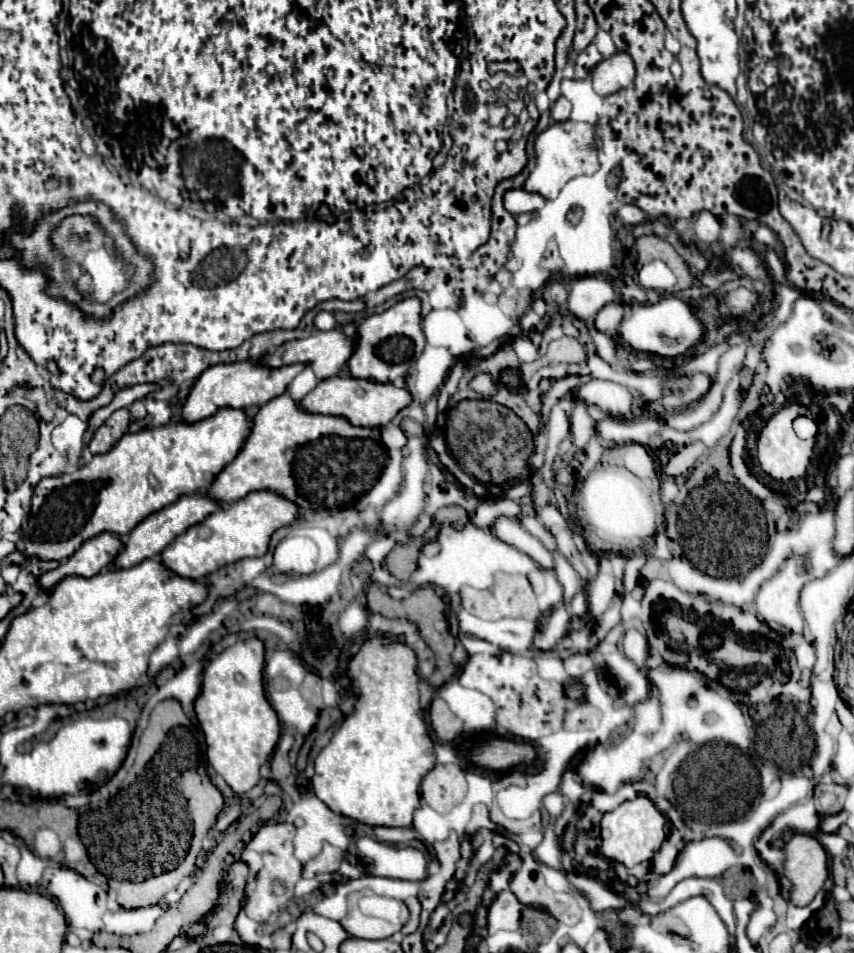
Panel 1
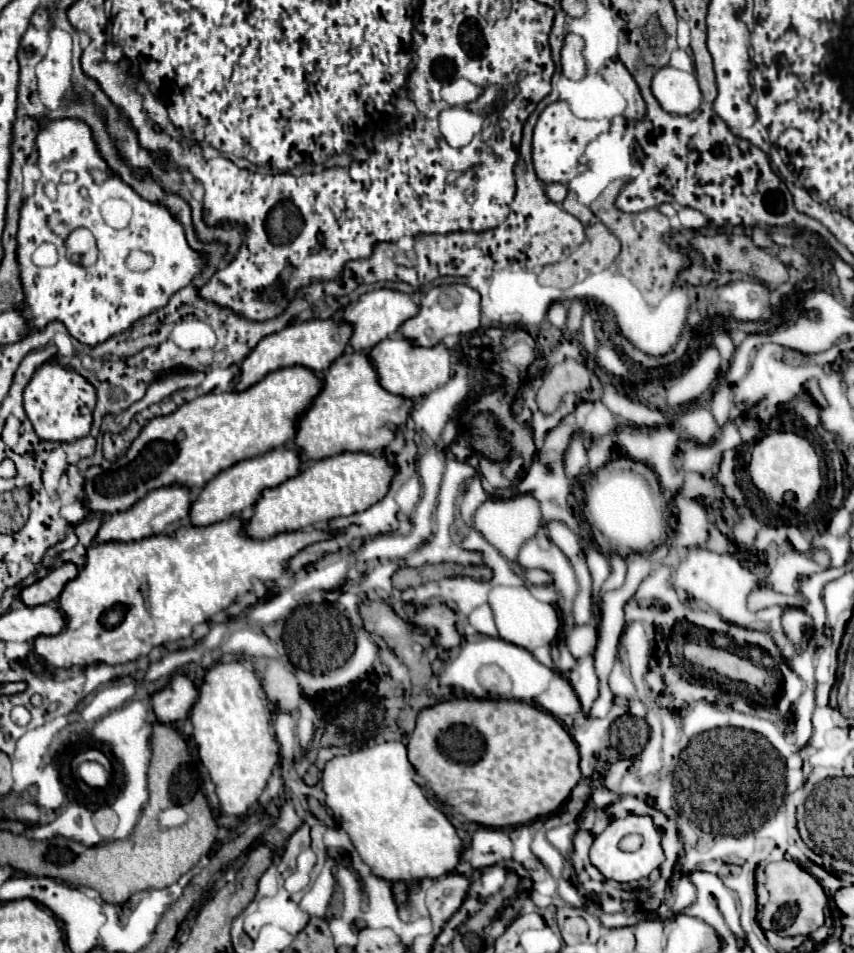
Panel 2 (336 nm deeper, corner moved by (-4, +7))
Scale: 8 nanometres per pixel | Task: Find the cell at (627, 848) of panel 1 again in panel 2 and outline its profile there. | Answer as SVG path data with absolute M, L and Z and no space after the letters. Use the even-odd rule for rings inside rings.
M628 814L626 818L620 820L612 820L606 830L596 836L592 848L590 848L590 862L608 878L608 880L616 880L616 882L638 882L646 876L650 876L650 872L654 868L658 868L664 862L664 852L662 852L662 844L660 844L660 832L656 830L654 822L650 816L636 816L636 814ZM638 832L644 836L644 844L636 850L636 852L622 852L618 842L626 836Z

